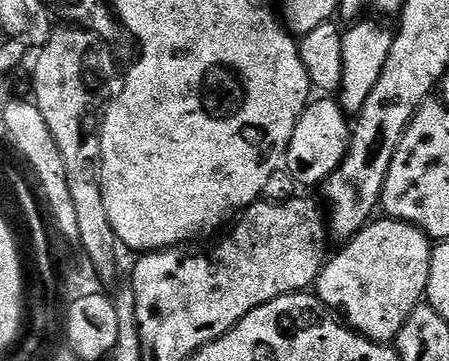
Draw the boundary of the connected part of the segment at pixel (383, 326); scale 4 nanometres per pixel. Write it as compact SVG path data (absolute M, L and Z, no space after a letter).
M374 219L342 245L345 246L342 247L341 253L335 254L334 257L332 254L317 276L317 297L354 332L369 338L370 341L396 342L399 331L403 331L403 323L407 323L411 311L415 311L425 297L425 288L429 282L429 264L433 254L430 238L425 236L424 231L406 221Z

